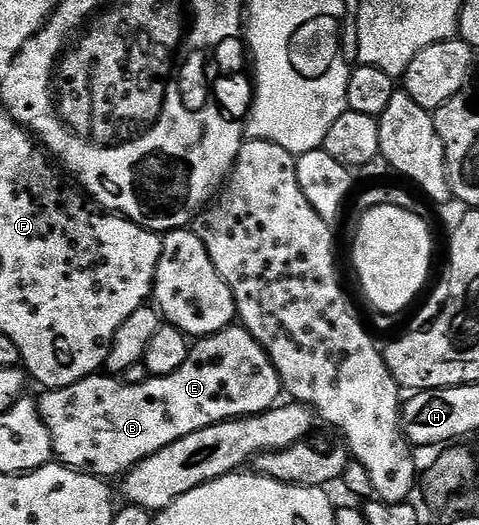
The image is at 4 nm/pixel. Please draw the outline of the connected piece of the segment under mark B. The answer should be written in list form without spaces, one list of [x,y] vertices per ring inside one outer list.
[[[99,373],[97,375],[89,375],[88,378],[76,381],[67,387],[46,389],[41,393],[43,394],[42,399],[39,398],[37,400],[37,405],[44,425],[48,425],[48,433],[52,437],[52,445],[54,446],[57,462],[67,467],[73,467],[75,471],[84,471],[87,475],[99,477],[111,477],[110,475],[122,477],[125,476],[127,471],[132,470],[137,463],[152,457],[152,453],[160,453],[160,449],[172,445],[172,441],[174,441],[174,379],[168,379],[167,375],[149,377],[142,384],[128,384],[123,382],[121,378],[109,373]]]

